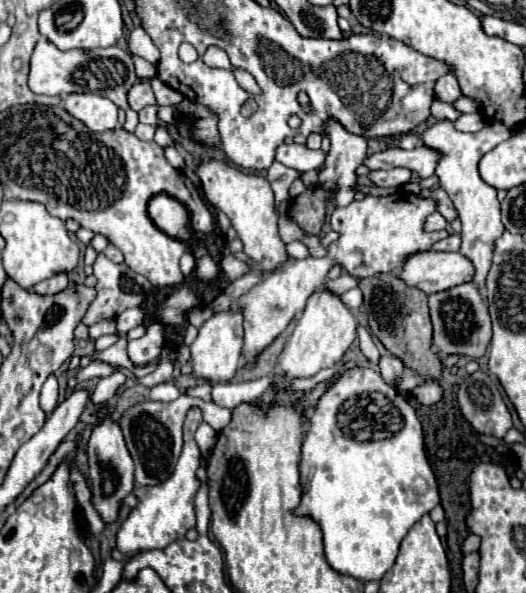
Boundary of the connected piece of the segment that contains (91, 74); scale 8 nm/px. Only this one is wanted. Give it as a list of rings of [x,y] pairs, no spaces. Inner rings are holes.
[[[40,39],[34,47],[30,59],[30,75],[28,87],[38,95],[70,95],[70,93],[94,93],[114,101],[118,107],[128,107],[126,93],[136,83],[136,71],[132,55],[118,45],[108,49],[70,49],[60,51],[48,39]]]

